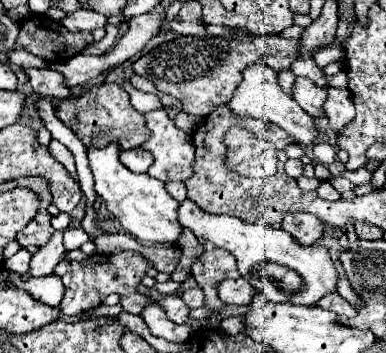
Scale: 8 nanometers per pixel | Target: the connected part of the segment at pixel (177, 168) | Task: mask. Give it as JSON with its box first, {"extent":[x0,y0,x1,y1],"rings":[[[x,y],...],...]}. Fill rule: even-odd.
{"extent":[140,109,196,181],"rings":[[[158,109],[158,111],[146,113],[144,117],[146,117],[146,127],[152,131],[152,137],[146,143],[142,143],[140,147],[154,155],[154,163],[148,169],[148,175],[152,175],[160,181],[186,181],[188,177],[192,177],[192,173],[194,173],[192,165],[194,165],[194,157],[196,157],[196,149],[192,145],[192,133],[178,129],[166,111]]]}

